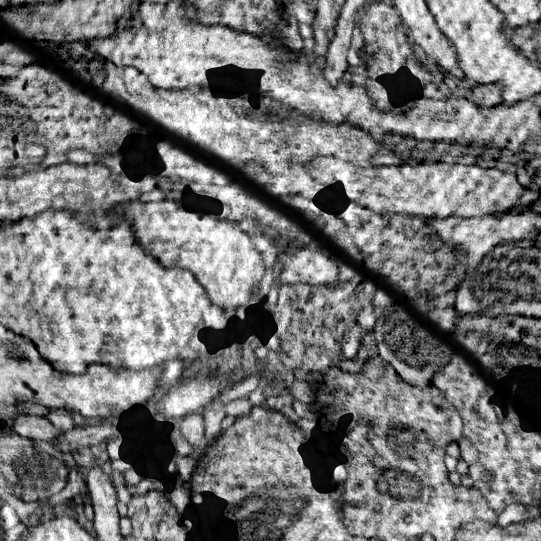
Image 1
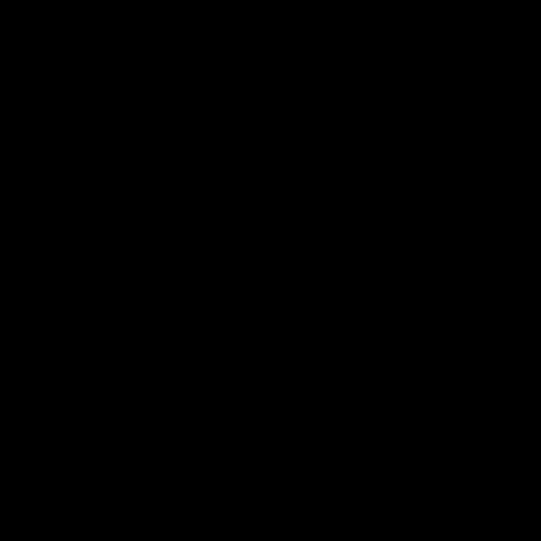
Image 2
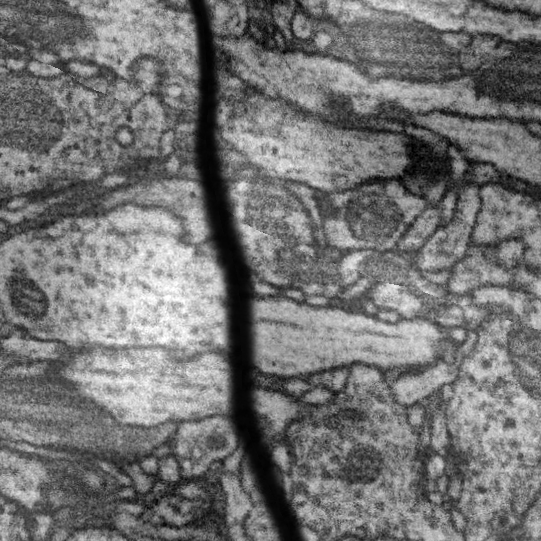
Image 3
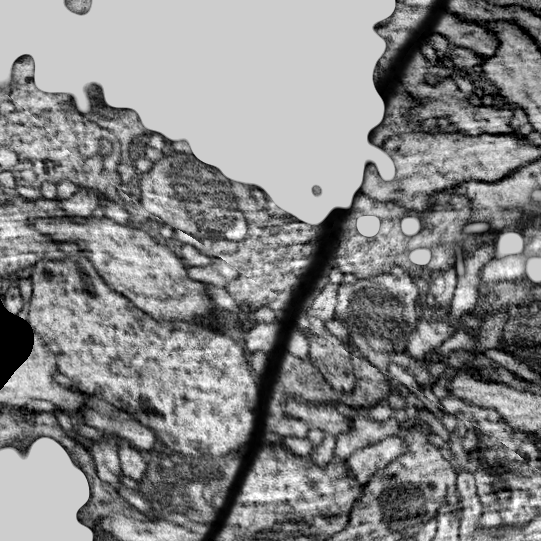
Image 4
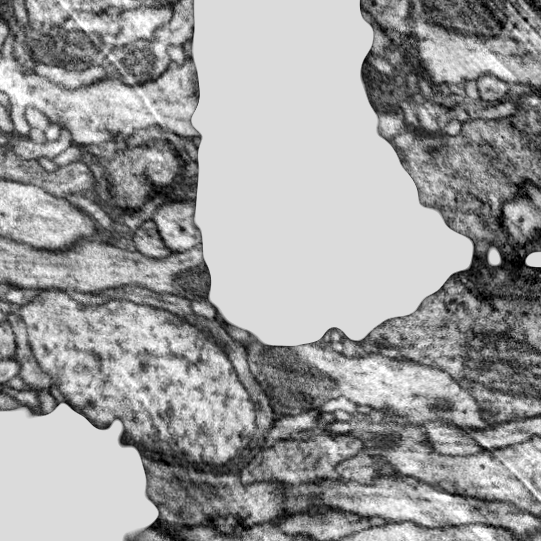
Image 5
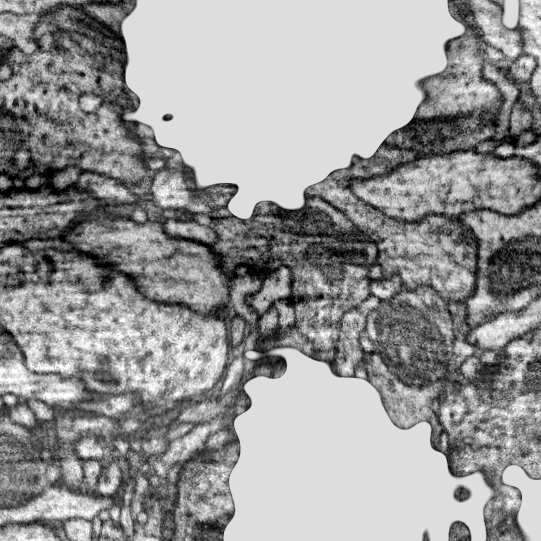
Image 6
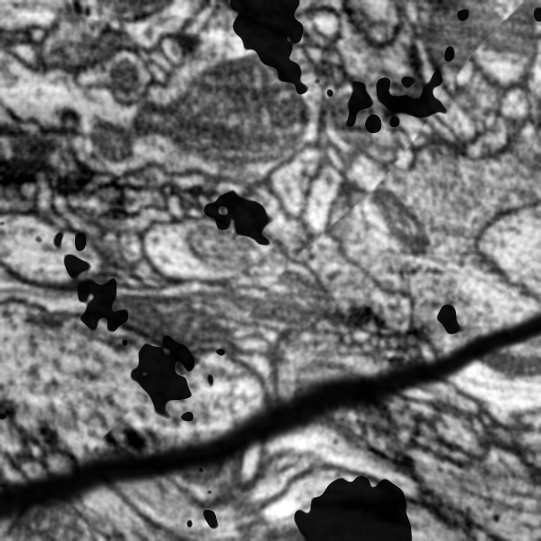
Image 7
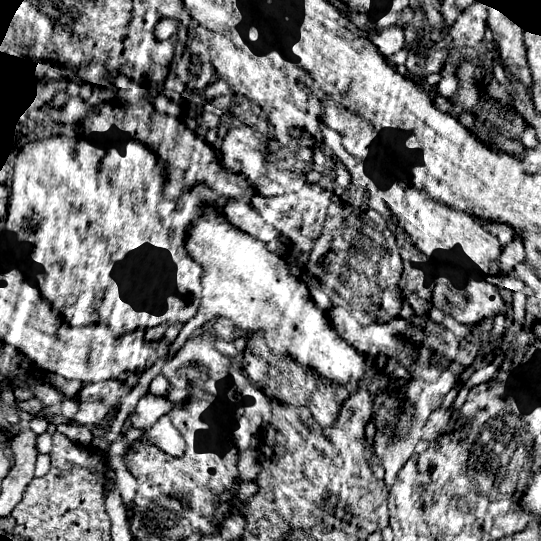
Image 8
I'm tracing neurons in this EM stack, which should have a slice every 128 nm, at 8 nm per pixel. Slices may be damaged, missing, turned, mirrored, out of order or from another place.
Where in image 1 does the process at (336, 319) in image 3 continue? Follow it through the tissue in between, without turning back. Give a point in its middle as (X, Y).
(225, 261)

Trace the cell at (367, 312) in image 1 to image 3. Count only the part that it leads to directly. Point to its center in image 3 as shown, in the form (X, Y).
(358, 480)

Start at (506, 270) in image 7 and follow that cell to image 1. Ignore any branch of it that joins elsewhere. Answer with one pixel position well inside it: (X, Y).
(437, 189)

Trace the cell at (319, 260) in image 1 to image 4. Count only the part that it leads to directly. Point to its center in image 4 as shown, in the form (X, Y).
(266, 337)

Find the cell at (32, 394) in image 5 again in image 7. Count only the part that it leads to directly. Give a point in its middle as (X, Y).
(2, 464)

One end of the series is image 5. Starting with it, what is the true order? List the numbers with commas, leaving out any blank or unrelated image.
5, 7, 4, 6, 1, 8, 3

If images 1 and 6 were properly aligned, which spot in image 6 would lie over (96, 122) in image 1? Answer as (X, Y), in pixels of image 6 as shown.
(89, 135)

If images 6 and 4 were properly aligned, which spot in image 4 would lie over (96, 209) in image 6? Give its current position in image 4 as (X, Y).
(124, 229)

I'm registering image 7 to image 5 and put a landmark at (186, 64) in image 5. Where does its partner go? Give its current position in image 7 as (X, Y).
(170, 96)

